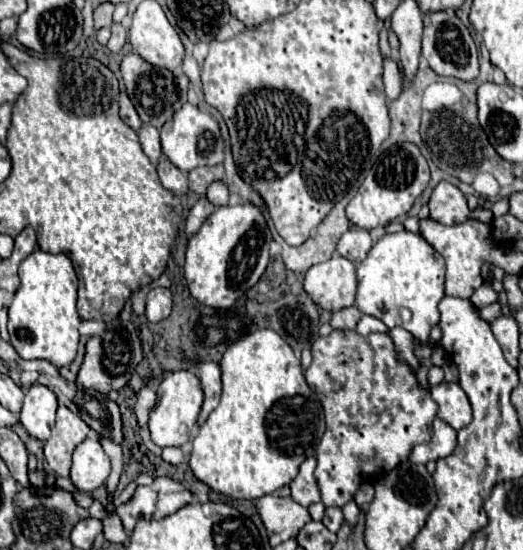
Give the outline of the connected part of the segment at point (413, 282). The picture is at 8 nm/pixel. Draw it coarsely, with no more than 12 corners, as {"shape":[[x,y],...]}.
{"shape":[[385,233],[357,265],[355,307],[429,336],[445,263],[419,233]]}

